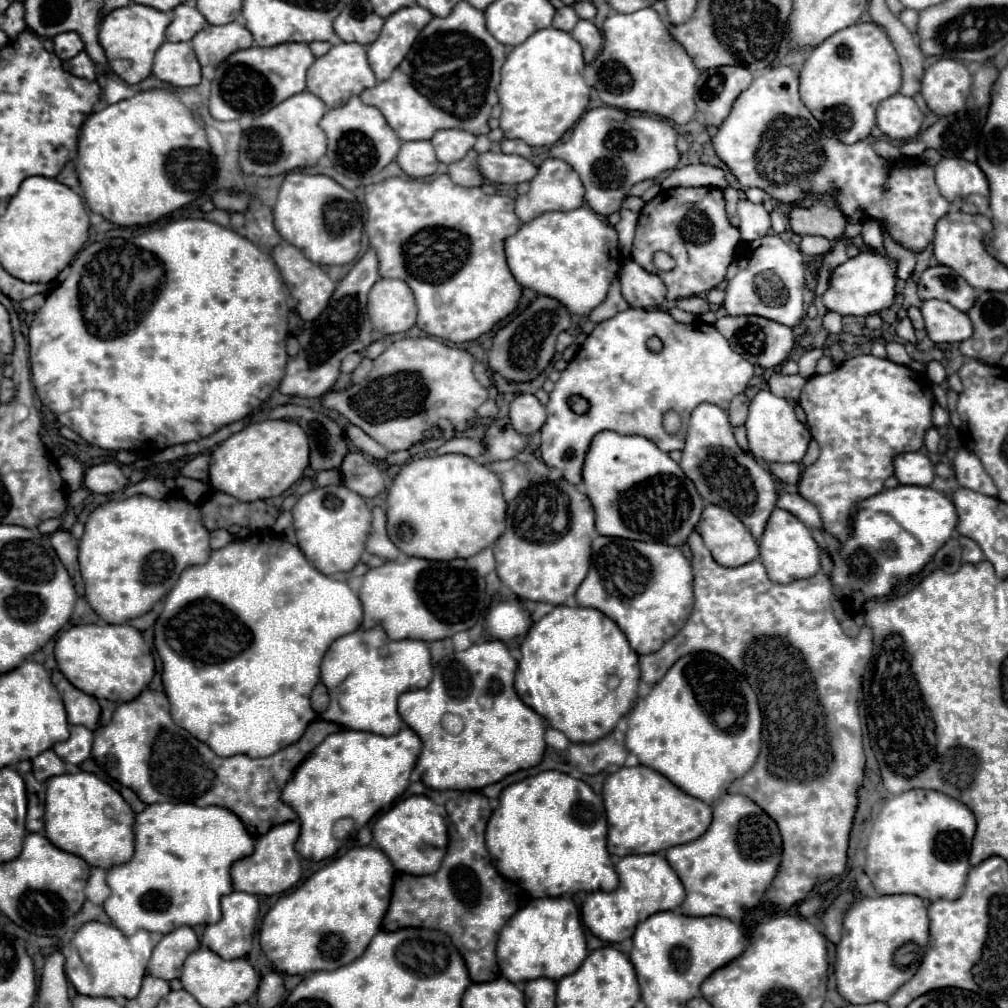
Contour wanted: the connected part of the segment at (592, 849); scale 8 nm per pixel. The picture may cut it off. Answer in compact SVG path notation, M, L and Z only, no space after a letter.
M543 771L509 785L501 793L501 805L493 811L485 831L485 843L497 871L517 883L531 897L561 897L579 891L613 891L617 887L617 873L607 851L607 819L603 801L593 789L559 771Z

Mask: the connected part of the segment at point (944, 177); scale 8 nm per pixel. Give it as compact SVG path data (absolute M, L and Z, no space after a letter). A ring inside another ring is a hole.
M943 157L935 165L935 181L947 201L977 213L979 207L975 203L981 199L981 211L985 207L985 215L989 215L989 183L977 163L961 157Z

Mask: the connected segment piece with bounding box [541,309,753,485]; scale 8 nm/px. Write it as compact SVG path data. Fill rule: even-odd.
M627 309L617 313L615 317L599 323L591 335L587 335L579 353L569 361L567 369L561 371L555 389L549 393L547 421L541 427L541 457L545 465L563 471L563 479L571 485L579 485L583 481L583 463L589 451L593 437L601 431L615 431L621 435L643 435L653 441L661 451L669 453L673 449L683 449L687 419L691 411L701 403L713 403L723 411L729 409L731 399L745 391L749 379L753 377L753 365L739 357L727 343L727 339L707 323L677 323L663 309ZM651 337L659 337L663 349L659 353L649 351L647 341ZM571 397L583 397L589 403L587 413L575 413L571 409ZM667 411L675 411L681 417L681 429L675 435L669 435L663 427L663 417Z

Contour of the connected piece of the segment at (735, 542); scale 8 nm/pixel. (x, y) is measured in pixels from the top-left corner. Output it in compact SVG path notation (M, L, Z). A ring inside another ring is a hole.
M717 505L705 507L697 533L703 537L713 559L723 567L741 567L759 557L757 541L747 527L731 511Z

